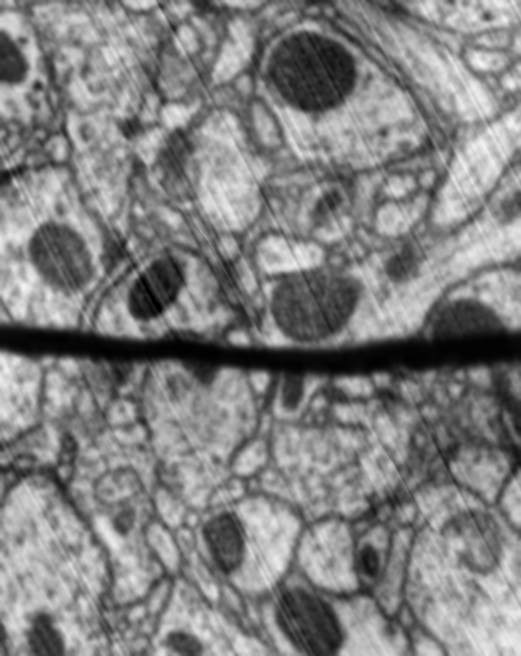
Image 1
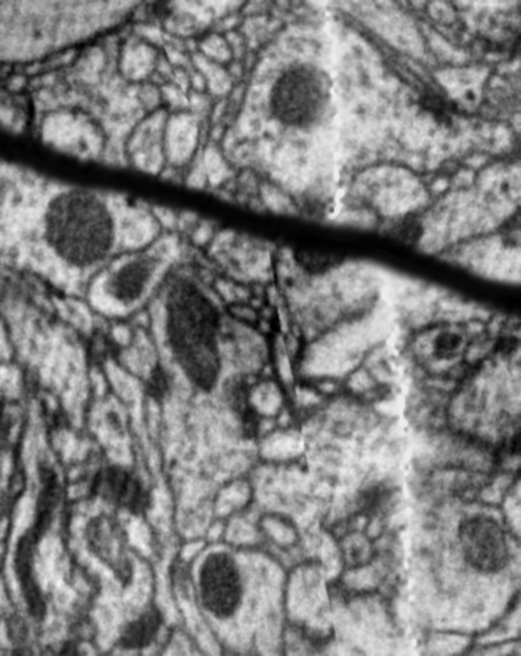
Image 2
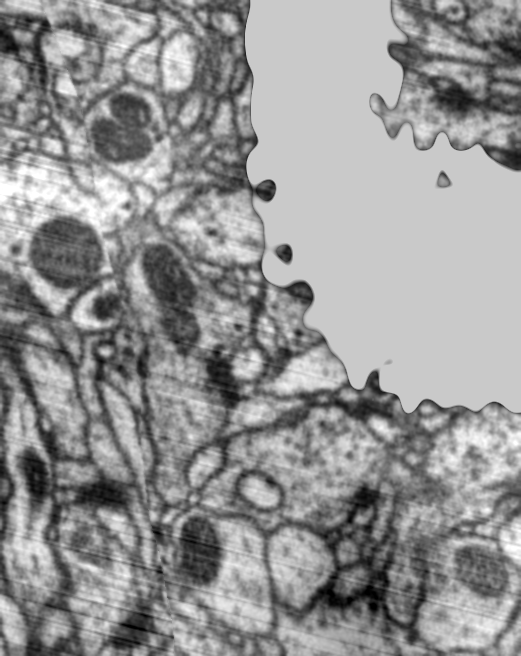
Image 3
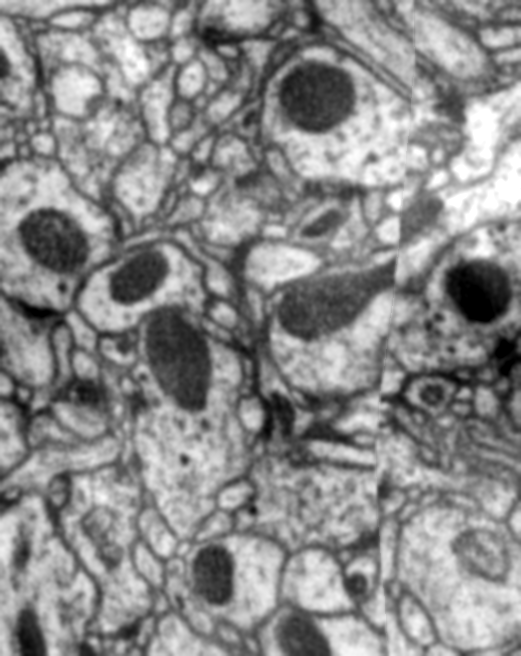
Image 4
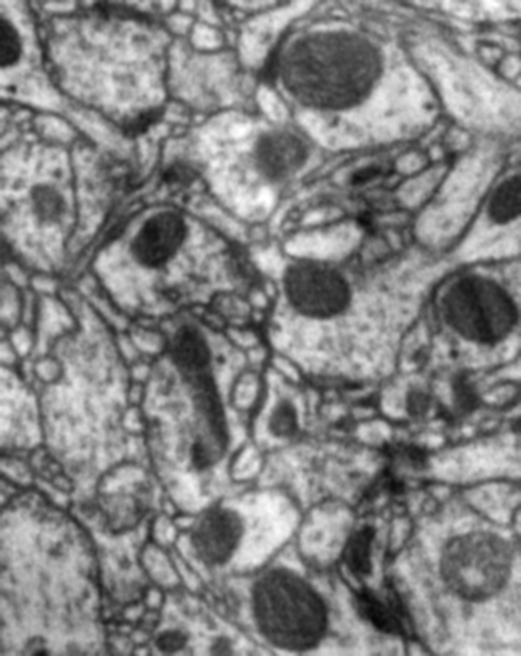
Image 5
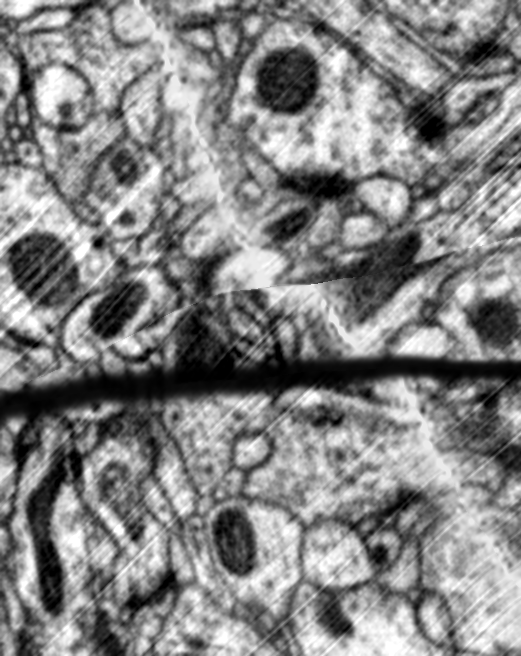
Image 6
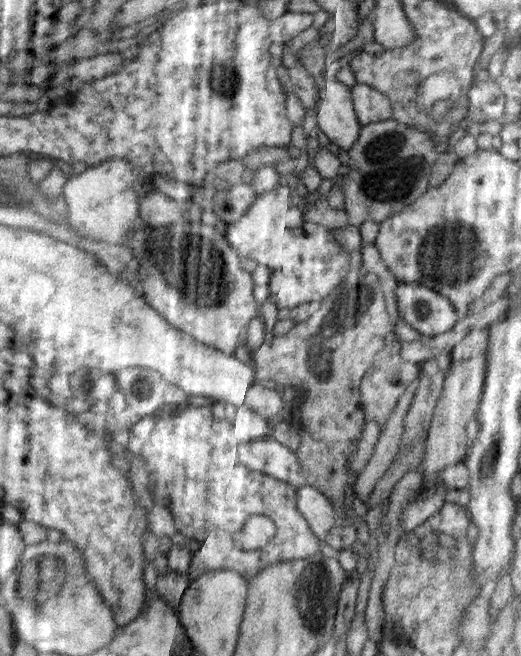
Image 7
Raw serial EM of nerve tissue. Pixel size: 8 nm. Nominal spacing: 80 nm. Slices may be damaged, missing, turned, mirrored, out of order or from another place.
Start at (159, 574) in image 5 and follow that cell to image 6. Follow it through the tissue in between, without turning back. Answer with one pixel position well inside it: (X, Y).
(158, 504)

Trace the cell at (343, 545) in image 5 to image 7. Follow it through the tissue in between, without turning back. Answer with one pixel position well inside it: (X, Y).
(211, 610)

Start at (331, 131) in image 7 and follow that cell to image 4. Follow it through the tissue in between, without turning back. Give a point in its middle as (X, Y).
(192, 79)

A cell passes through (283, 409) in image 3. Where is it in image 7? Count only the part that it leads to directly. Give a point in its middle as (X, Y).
(265, 456)

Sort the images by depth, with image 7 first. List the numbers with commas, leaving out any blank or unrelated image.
7, 3, 2, 6, 4, 1, 5

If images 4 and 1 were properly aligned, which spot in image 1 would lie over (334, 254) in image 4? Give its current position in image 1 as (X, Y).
(325, 248)

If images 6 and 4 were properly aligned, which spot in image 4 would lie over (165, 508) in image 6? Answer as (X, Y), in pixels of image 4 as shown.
(142, 554)

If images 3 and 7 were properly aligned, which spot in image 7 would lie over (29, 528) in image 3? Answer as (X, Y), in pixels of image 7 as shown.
(490, 527)

